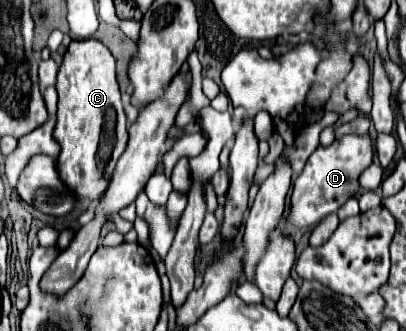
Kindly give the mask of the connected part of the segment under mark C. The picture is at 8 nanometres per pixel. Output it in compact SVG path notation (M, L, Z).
M97 39L73 41L59 67L55 87L59 93L59 109L53 137L61 147L57 171L61 181L75 193L77 203L85 199L95 203L105 193L113 167L128 141L128 121L115 79L115 59L111 51Z

